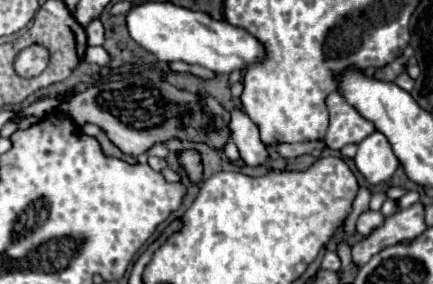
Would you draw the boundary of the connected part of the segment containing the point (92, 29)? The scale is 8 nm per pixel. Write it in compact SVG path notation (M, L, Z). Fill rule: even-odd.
M94 19L94 21L90 21L86 25L86 37L88 37L89 46L102 45L104 43L104 27L102 27L102 23L98 19Z

